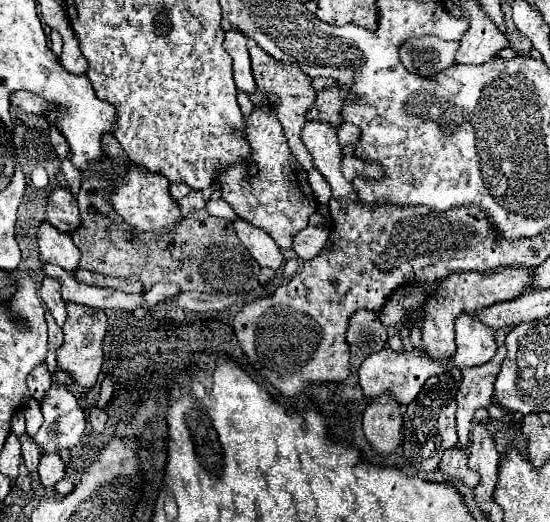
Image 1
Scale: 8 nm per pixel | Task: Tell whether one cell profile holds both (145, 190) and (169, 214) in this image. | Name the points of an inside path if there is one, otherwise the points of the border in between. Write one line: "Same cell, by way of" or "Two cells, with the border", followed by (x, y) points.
Same cell, by way of (159, 190), (167, 215)

